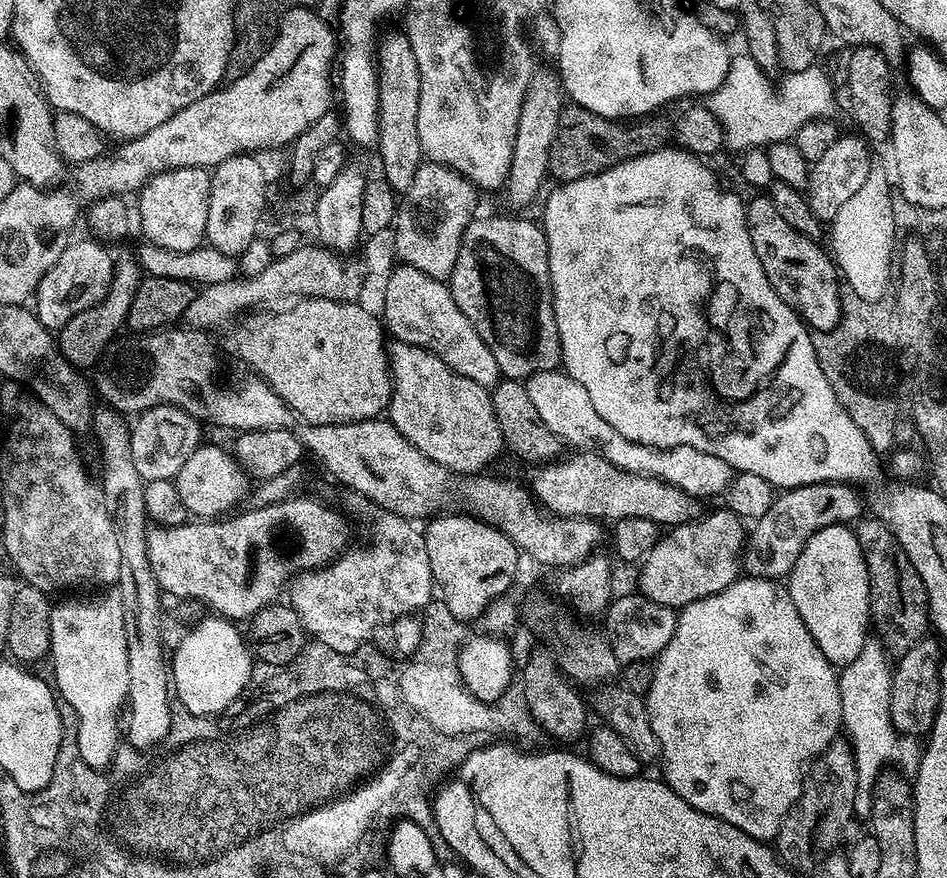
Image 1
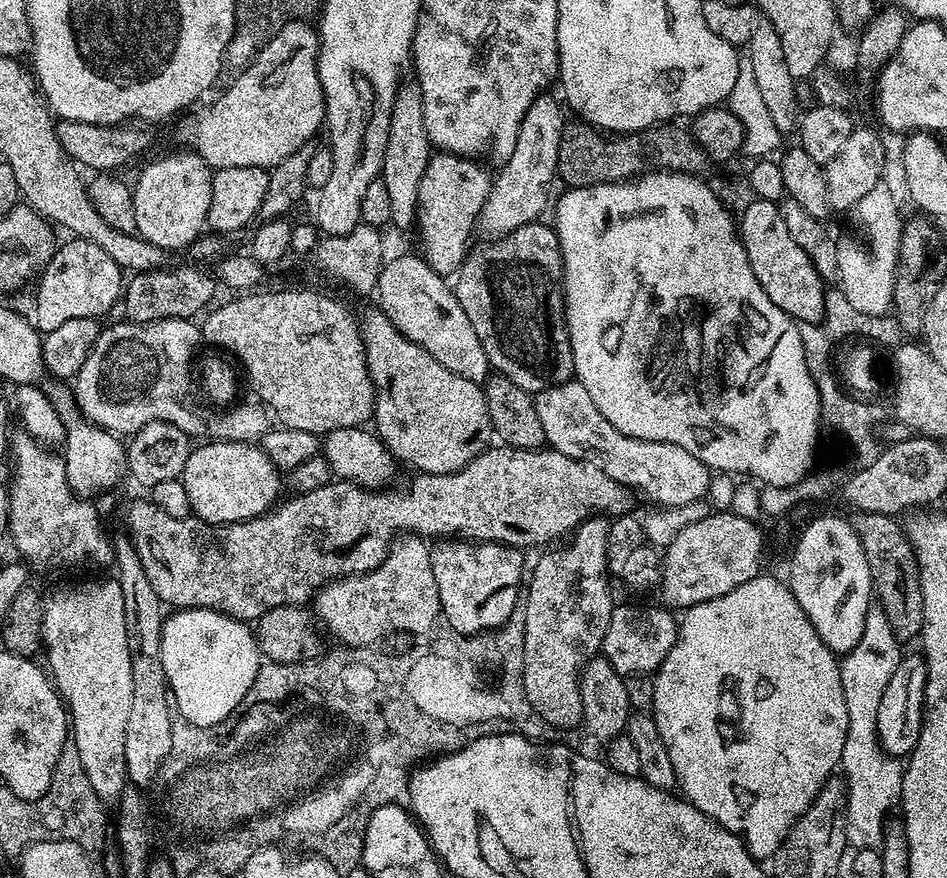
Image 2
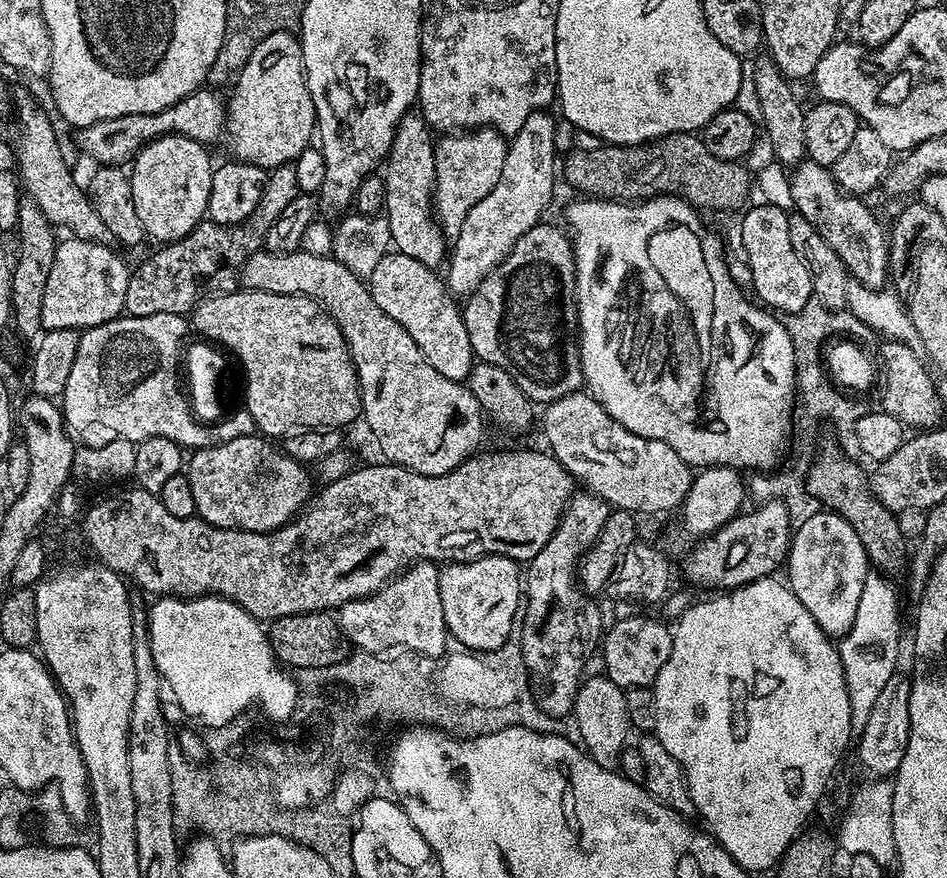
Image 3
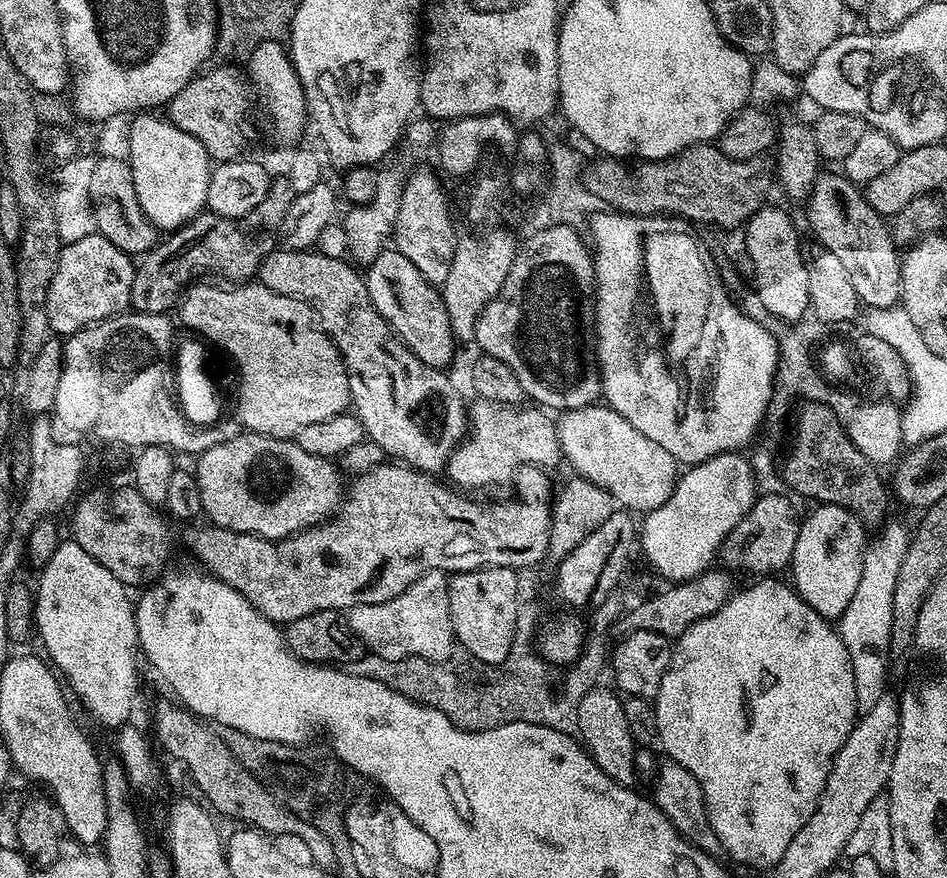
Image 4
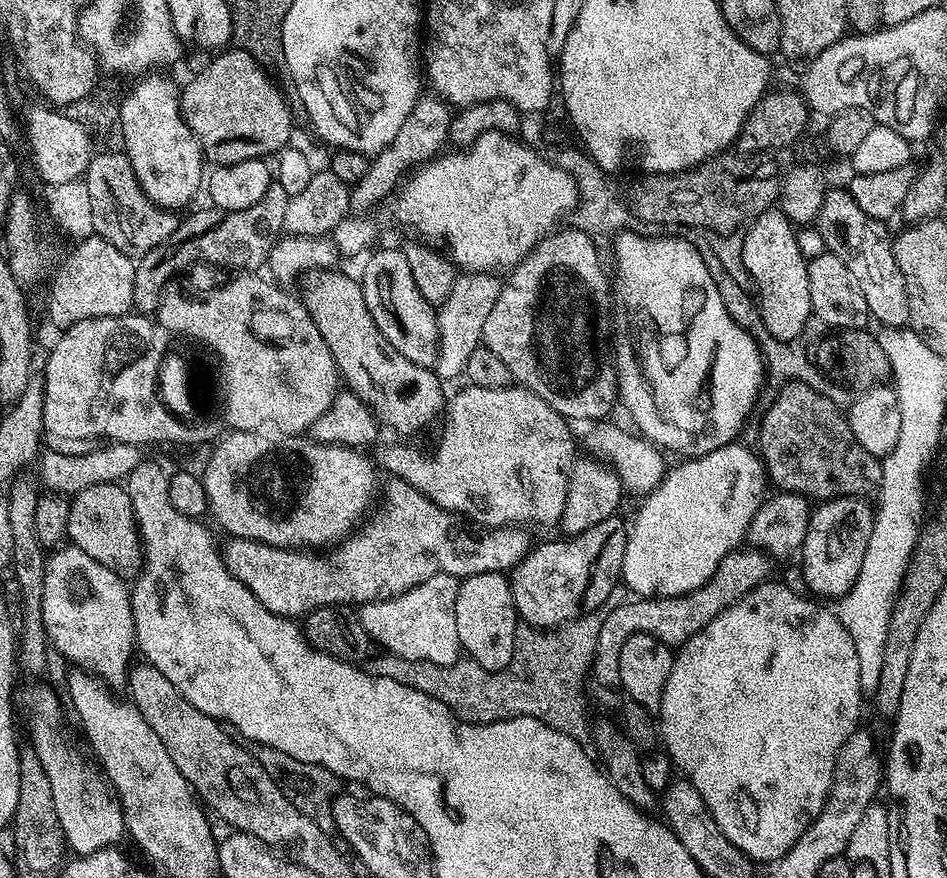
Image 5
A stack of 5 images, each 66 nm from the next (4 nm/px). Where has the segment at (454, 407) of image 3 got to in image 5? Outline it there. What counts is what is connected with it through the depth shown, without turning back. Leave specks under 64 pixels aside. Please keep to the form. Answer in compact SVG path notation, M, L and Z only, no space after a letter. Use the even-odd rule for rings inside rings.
M317 270L307 273L302 280L304 305L308 307L308 313L312 315L312 320L318 326L318 334L322 334L347 391L362 398L383 427L385 424L386 427L401 432L404 435L401 437L411 437L408 436L411 432L420 432L423 428L430 427L435 420L437 423L441 419L446 408L445 385L432 368L423 368L410 362L410 358L402 358L402 354L398 354L398 350L394 346L390 346L390 342L384 337L382 330L378 330L374 318L370 318L370 310L366 306L361 281L359 279L351 280L346 273L340 271Z

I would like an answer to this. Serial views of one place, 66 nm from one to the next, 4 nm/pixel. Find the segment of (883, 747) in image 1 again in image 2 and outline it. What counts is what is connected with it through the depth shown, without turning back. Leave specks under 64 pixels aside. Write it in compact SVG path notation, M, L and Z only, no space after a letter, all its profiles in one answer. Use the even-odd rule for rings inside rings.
M872 606L862 626L858 644L843 653L840 660L842 695L846 698L846 746L842 746L839 767L848 785L848 801L844 817L848 843L853 849L879 849L884 843L884 825L891 808L897 807L904 781L904 764L895 756L888 755L880 747L878 738L878 706L882 702L882 690L886 682L898 670L902 659L901 641L890 626L886 614Z

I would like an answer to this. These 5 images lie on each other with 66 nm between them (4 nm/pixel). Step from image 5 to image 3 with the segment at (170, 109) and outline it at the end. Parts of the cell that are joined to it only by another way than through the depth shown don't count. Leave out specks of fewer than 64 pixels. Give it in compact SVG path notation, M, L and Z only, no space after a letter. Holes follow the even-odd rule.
M169 134L147 141L136 153L130 164L132 197L134 210L138 210L138 222L142 222L149 241L172 244L186 238L186 234L205 219L214 171L208 152L209 149L197 140Z

